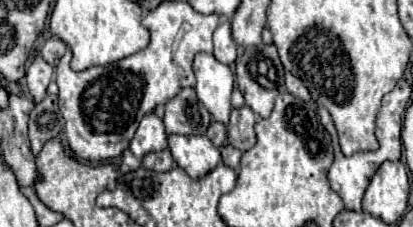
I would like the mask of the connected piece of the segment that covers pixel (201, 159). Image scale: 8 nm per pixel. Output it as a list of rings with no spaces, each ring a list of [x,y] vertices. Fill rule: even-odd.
[[[199,134],[169,136],[169,150],[177,166],[181,166],[191,178],[201,178],[221,162],[219,148]]]

